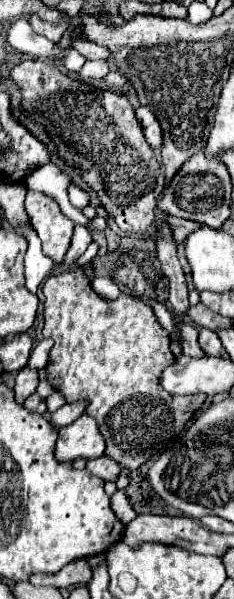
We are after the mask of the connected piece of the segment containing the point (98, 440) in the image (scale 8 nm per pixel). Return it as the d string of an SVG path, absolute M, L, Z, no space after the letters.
M90 415L78 417L72 425L58 429L56 459L70 463L76 459L96 459L104 455L104 437L98 431L96 421Z

